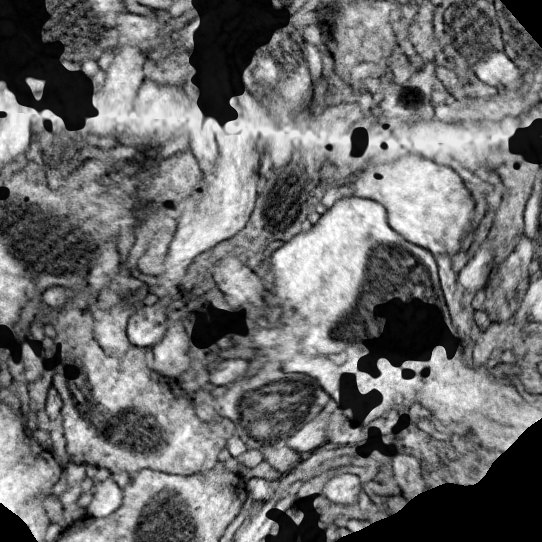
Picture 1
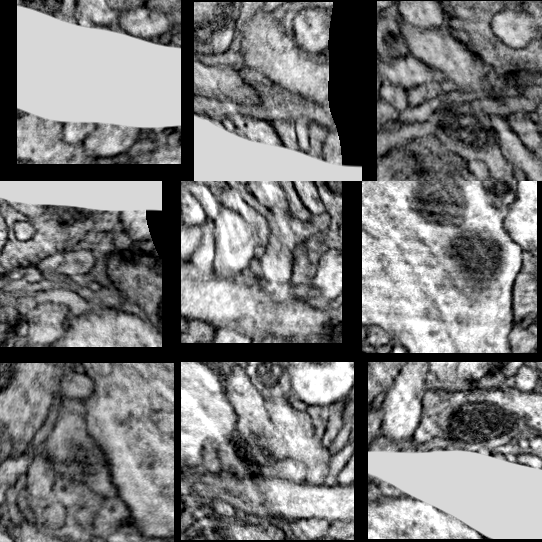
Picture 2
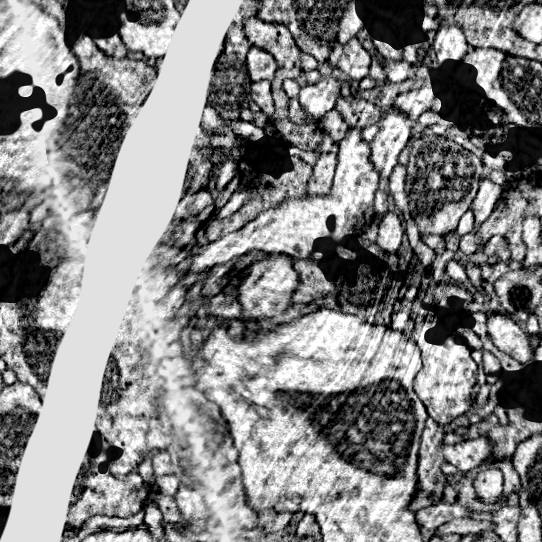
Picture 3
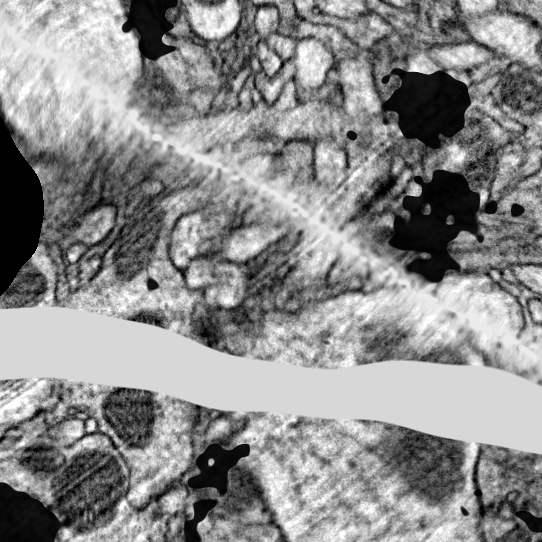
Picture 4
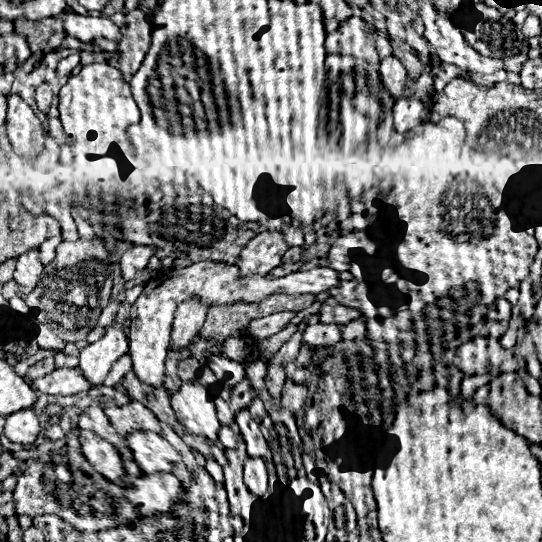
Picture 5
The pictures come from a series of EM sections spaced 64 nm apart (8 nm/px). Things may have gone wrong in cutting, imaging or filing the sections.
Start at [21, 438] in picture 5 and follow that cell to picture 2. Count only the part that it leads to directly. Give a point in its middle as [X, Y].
[419, 7]

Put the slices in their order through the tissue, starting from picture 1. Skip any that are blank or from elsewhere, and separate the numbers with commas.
1, 3, 5, 4, 2

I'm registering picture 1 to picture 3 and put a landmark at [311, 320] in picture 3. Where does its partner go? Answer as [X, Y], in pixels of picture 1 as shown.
[275, 268]

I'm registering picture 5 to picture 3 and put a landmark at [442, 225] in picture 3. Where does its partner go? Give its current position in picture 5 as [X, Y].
[79, 253]

